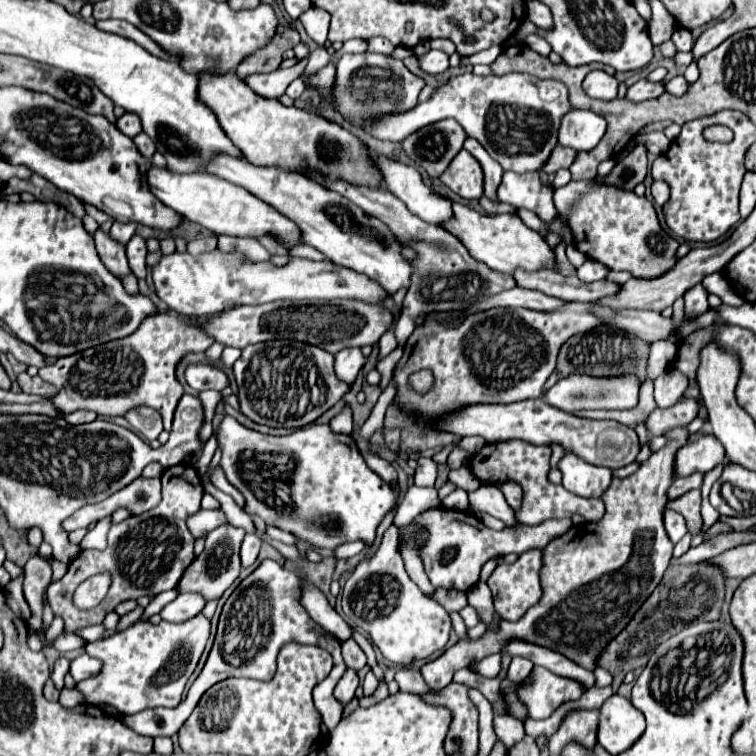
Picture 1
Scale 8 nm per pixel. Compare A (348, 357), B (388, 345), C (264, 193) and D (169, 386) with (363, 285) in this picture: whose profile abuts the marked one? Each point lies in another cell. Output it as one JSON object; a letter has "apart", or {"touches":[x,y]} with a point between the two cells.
{"A":"apart","B":"apart","C":{"touches":[359,272]},"D":{"touches":[196,315]}}

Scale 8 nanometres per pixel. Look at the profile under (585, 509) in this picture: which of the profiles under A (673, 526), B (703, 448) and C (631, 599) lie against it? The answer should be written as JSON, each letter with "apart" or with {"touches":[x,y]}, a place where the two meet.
{"A":"apart","B":"apart","C":{"touches":[603,512]}}

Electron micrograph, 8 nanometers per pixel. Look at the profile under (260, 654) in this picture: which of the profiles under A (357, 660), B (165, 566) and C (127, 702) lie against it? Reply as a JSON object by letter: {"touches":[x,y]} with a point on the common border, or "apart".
{"A":{"touches":[342,655]},"B":"apart","C":{"touches":[153,707]}}

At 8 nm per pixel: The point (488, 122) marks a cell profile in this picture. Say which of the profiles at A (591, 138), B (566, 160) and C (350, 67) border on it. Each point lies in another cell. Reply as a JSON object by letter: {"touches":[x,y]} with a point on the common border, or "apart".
{"A":{"touches":[560,125]},"B":{"touches":[548,157]},"C":{"touches":[392,112]}}

